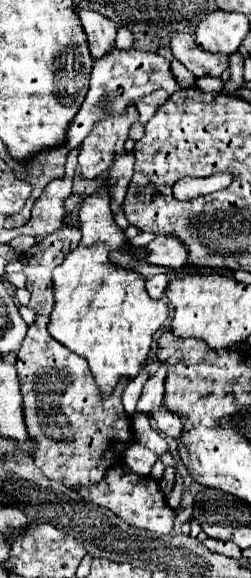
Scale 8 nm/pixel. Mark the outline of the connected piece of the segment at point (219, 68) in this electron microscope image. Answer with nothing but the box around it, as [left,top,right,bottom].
[171,33,229,77]

